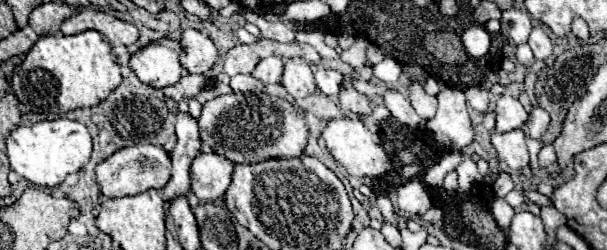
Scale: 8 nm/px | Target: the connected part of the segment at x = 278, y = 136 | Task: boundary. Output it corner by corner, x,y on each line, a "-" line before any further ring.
268,94
218,96
204,104
198,126
202,142
234,164
258,164
268,158
298,158
304,154
308,138
308,126
300,110
290,102

